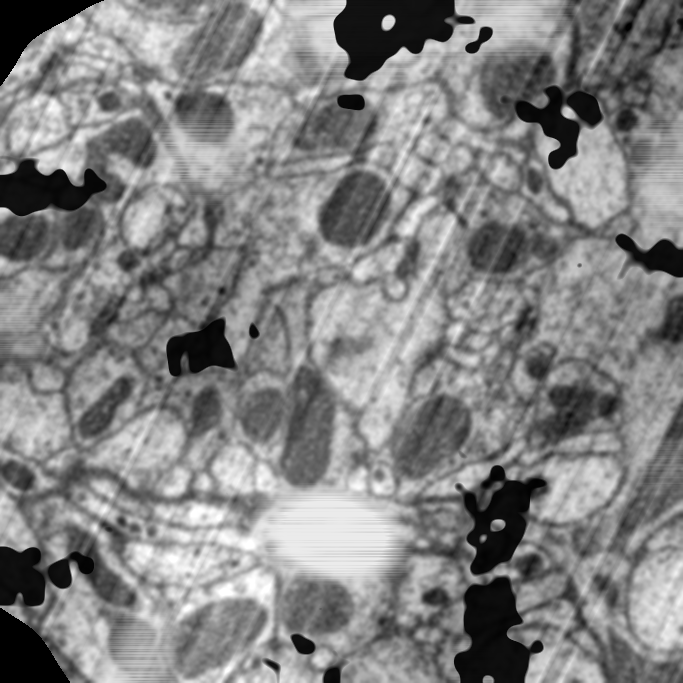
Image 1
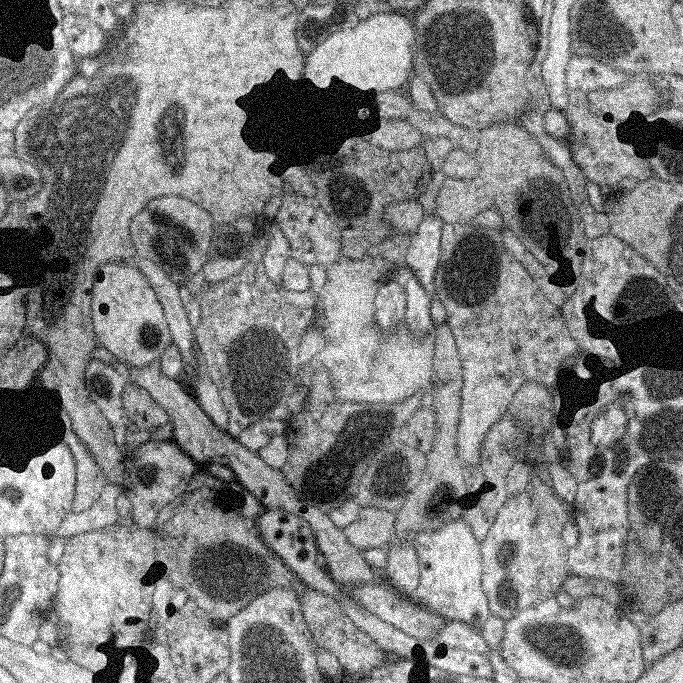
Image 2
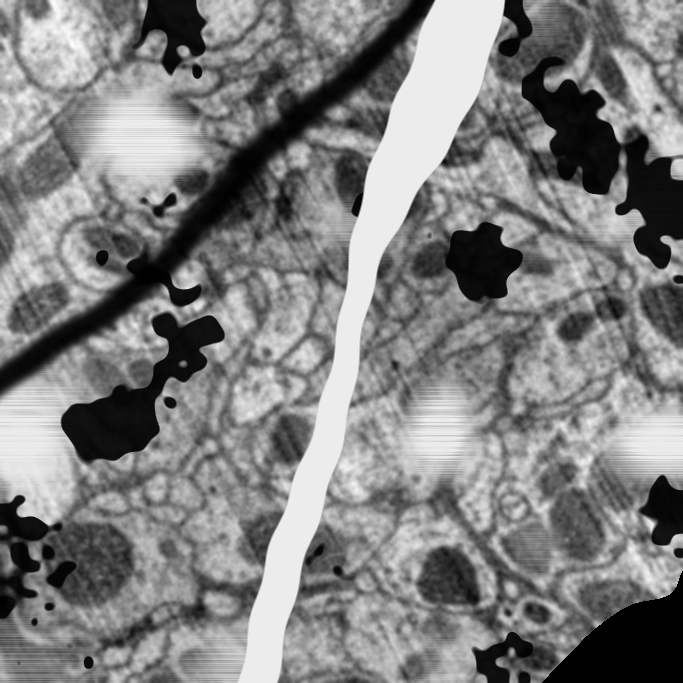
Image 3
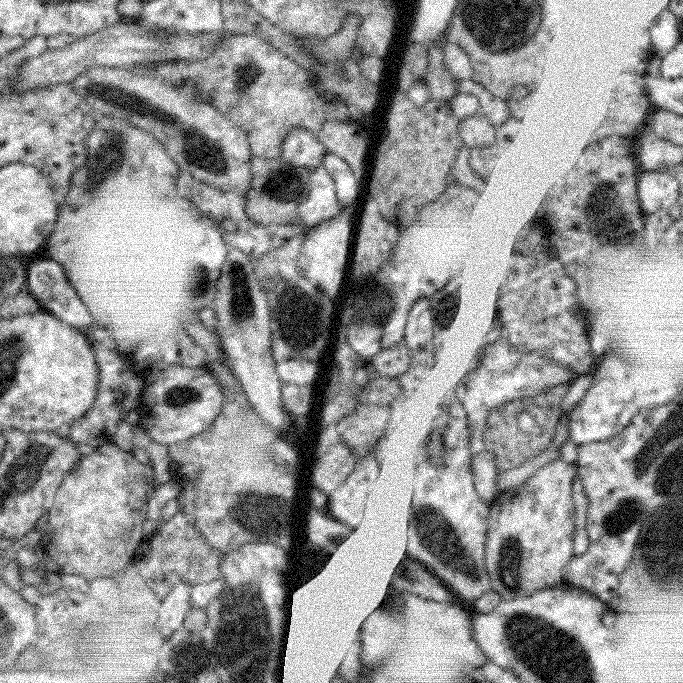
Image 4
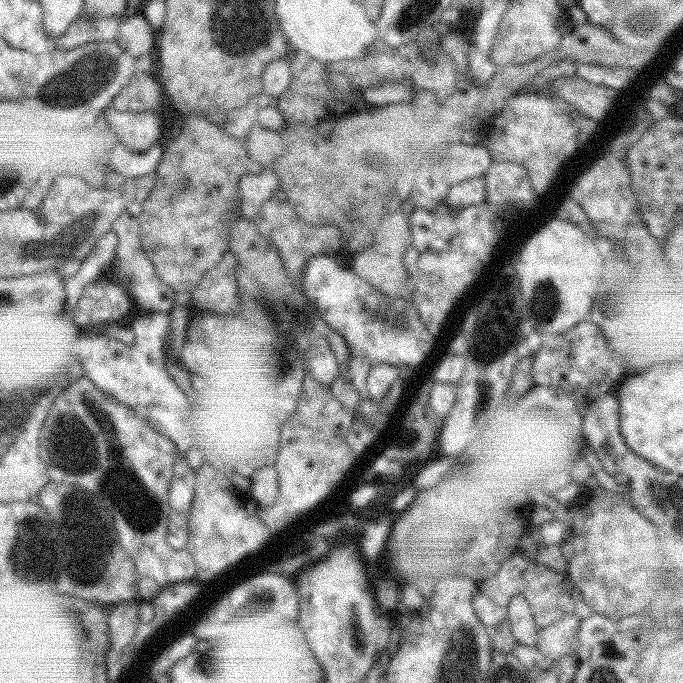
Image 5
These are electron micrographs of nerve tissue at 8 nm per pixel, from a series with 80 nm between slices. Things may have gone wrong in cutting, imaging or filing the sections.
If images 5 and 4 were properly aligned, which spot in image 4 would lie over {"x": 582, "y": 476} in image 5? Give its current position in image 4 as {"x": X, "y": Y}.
{"x": 143, "y": 451}

